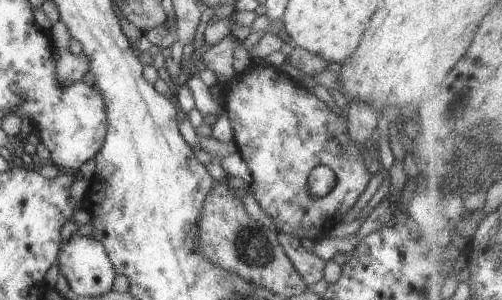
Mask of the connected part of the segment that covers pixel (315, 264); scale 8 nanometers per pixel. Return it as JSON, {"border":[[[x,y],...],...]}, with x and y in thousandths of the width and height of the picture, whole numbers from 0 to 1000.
{"border":[[[550,780],[556,813],[564,823],[574,863],[582,873],[590,910],[602,927],[604,947],[627,947],[641,927],[641,900],[647,870],[629,857],[624,843],[612,843],[600,827],[596,797],[566,783]]]}

